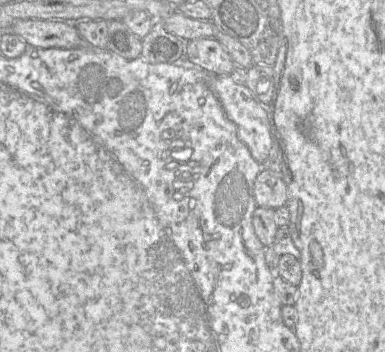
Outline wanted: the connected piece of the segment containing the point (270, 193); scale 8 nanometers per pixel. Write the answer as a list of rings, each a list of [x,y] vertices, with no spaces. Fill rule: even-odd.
[[[262,169],[254,183],[254,197],[258,207],[277,209],[288,201],[288,189],[282,176],[273,170]]]

